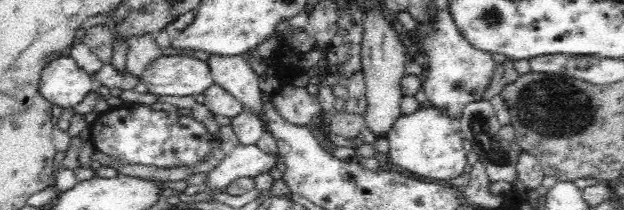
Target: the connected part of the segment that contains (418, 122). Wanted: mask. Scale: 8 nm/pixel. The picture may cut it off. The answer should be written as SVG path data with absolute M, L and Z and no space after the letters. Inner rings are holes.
M427 105L412 114L399 116L385 138L390 144L392 163L412 174L443 183L465 174L468 153L464 149L462 135L457 123L443 109Z

